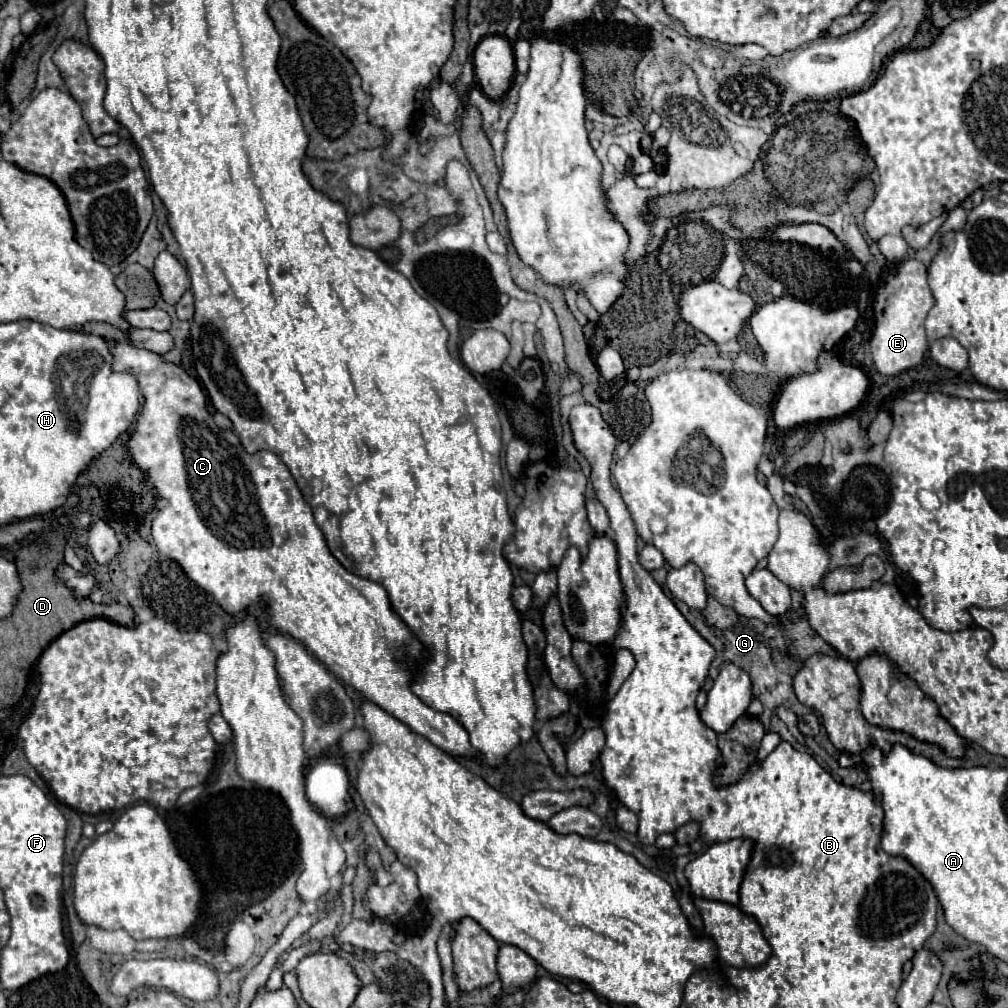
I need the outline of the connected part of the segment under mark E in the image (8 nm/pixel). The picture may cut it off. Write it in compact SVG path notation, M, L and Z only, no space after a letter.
M917 258L903 260L895 270L887 274L883 286L877 290L875 298L875 332L871 338L871 356L875 368L881 376L895 376L903 370L917 366L927 352L927 336L923 330L923 320L927 310L931 310L931 290L927 284L927 268Z

